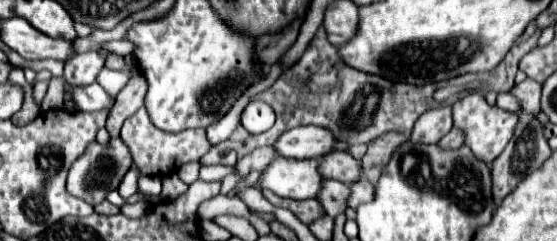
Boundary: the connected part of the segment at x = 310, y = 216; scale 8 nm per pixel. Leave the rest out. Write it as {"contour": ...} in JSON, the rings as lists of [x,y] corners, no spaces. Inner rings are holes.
{"contour":[[[264,192],[264,196],[274,206],[288,208],[304,224],[310,224],[312,220],[316,220],[316,218],[320,218],[324,214],[324,210],[318,206],[318,202],[314,198],[310,198],[310,200],[292,200],[292,198],[282,198],[282,196],[276,196],[276,194],[270,194],[270,192]]]}

